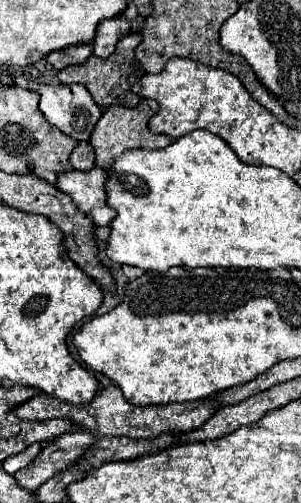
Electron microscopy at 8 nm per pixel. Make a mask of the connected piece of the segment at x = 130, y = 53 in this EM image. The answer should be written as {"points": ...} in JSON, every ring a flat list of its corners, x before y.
{"points":[[127,35,123,37,115,51,111,53,111,57,107,59,99,59,95,55,89,57,89,61,85,61,85,65,71,65,69,69,59,71,59,81,61,83,83,83,89,93,93,95,93,101,101,107,109,107,109,105,125,105,125,107,135,107,139,103,139,95,131,91,131,87,145,75,145,69,141,67,141,63,135,57,135,47,141,43,141,35]]}

